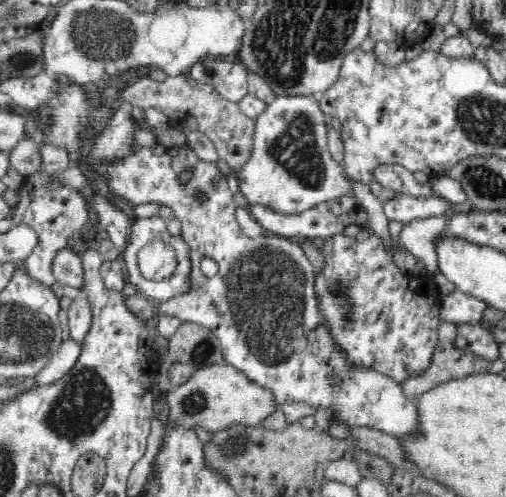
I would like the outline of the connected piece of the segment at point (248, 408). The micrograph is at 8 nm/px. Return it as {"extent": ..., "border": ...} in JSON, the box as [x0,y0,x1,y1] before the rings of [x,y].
{"extent":[167,364,282,431],"border":[[[228,364],[197,369],[187,382],[167,396],[167,401],[171,408],[172,421],[188,428],[201,424],[208,431],[233,424],[245,424],[253,428],[263,427],[263,421],[267,421],[282,407],[273,388],[258,384]]]}

